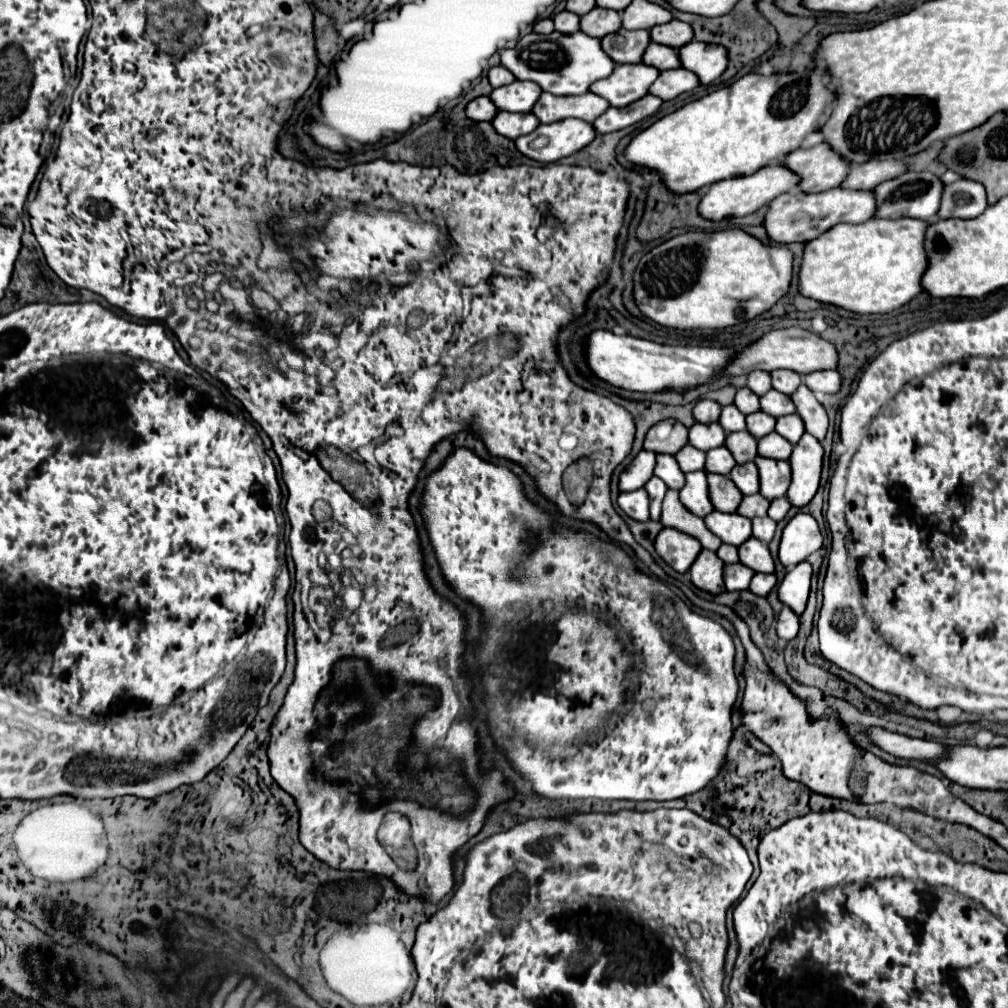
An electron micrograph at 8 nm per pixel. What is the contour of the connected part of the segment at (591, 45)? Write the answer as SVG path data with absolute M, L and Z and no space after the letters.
M585 32L575 34L527 34L517 40L513 48L501 52L501 66L513 72L515 80L531 80L539 84L543 92L551 92L555 96L573 96L585 94L595 80L607 78L615 62L601 50L601 40L587 36Z

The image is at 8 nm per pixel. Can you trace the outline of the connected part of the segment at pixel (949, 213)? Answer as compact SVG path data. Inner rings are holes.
M955 180L945 184L945 192L941 194L941 208L937 212L939 218L975 218L987 208L985 188L973 180Z

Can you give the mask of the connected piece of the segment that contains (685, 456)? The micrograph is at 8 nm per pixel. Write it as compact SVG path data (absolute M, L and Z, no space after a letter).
M689 444L685 448L681 448L681 452L675 454L675 460L677 460L681 472L685 472L685 474L705 468L705 452L701 452Z

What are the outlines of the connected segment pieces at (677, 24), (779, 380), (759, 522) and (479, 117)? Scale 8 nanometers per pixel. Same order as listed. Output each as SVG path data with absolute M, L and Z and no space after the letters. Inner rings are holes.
M671 20L667 24L659 24L657 28L651 28L649 36L651 36L651 42L665 44L671 48L681 48L693 40L693 30L689 24L681 20Z
M775 370L775 372L771 372L773 390L783 392L787 396L791 396L801 382L803 382L803 376L797 374L797 372L791 372L791 370Z
M765 516L765 518L753 518L751 524L753 524L753 534L751 536L769 544L771 538L773 538L773 532L775 532L775 522L769 516Z
M479 96L467 104L465 114L469 120L475 120L475 122L491 122L497 114L497 108L487 96Z

